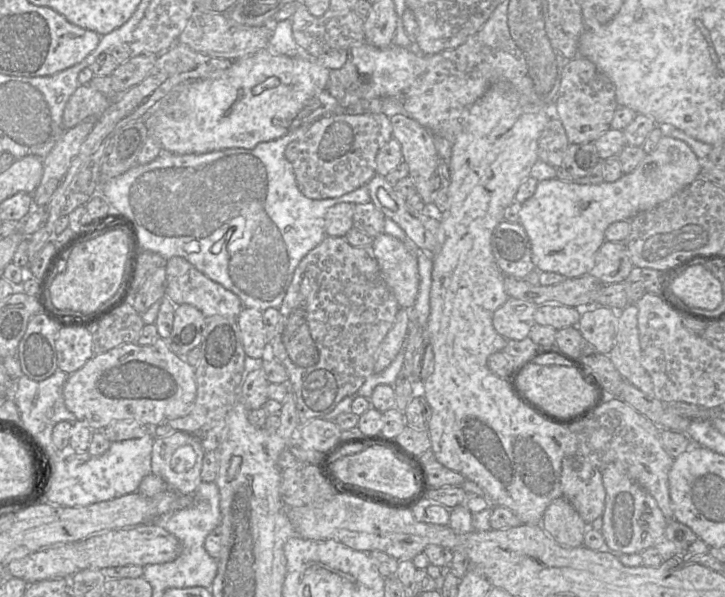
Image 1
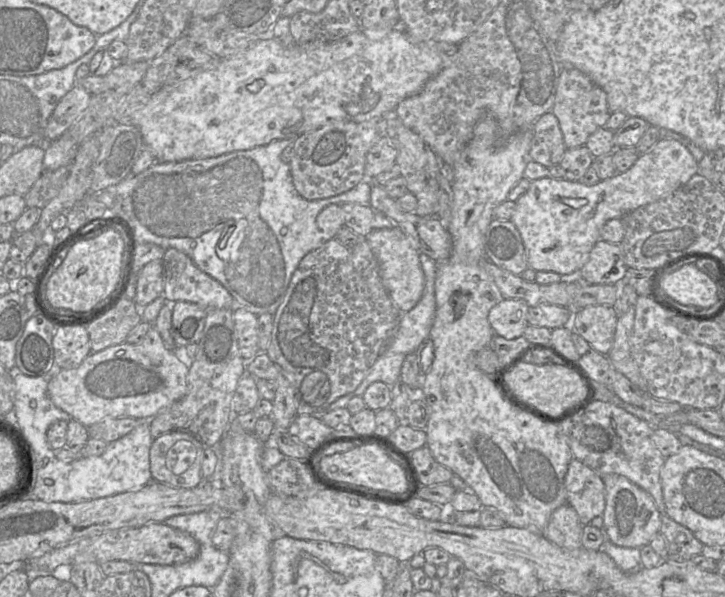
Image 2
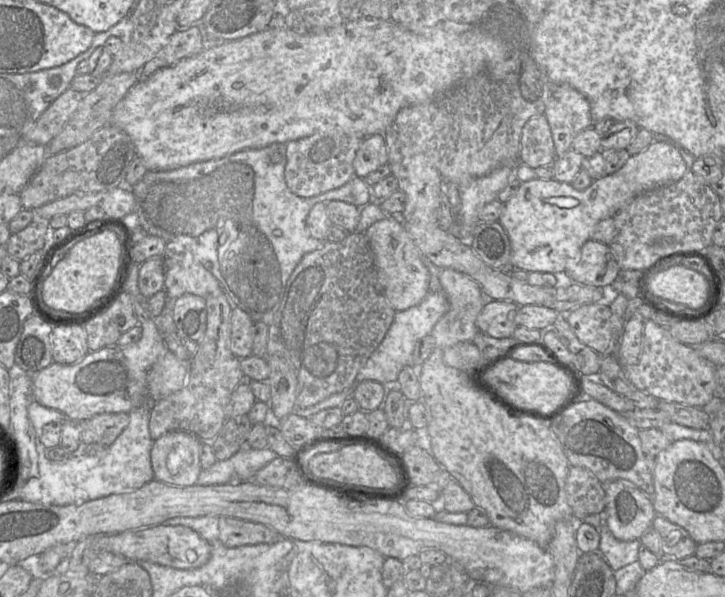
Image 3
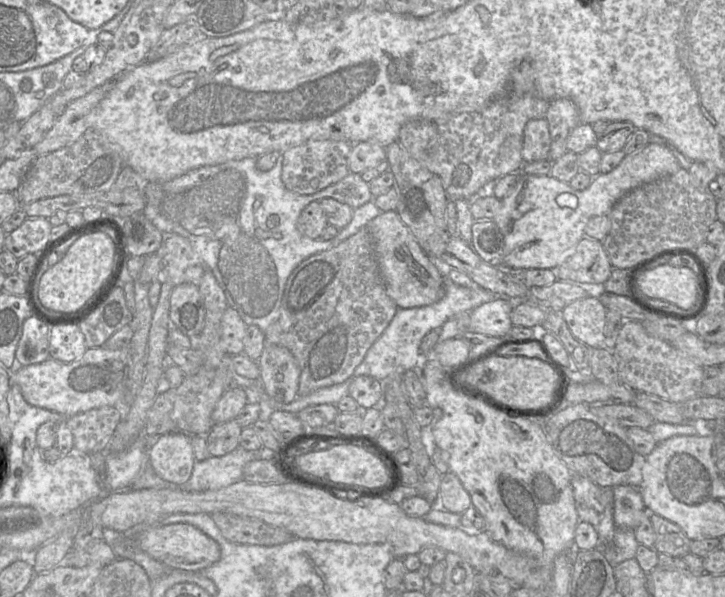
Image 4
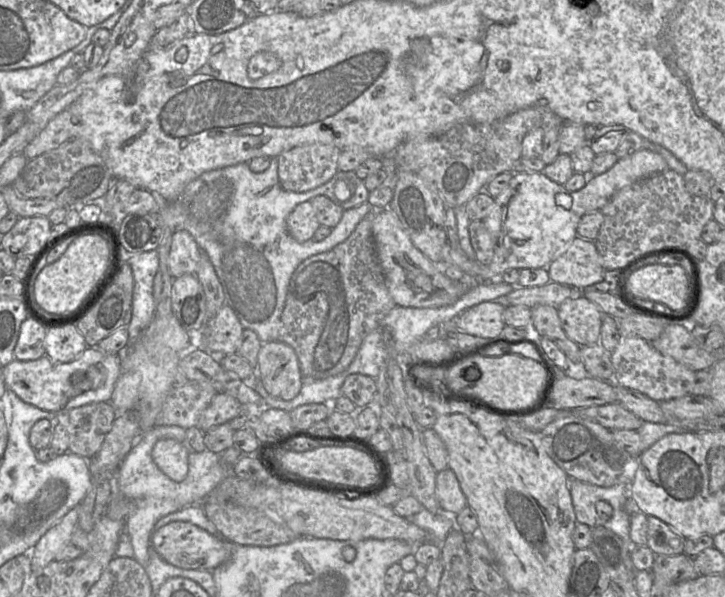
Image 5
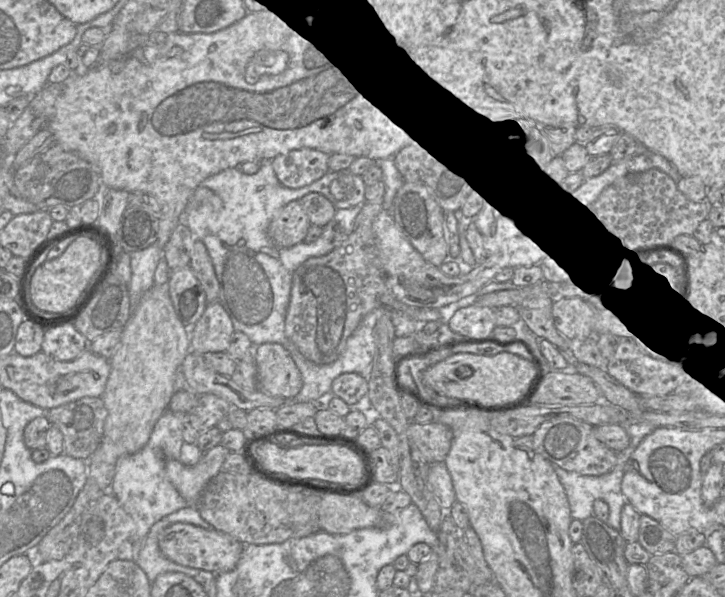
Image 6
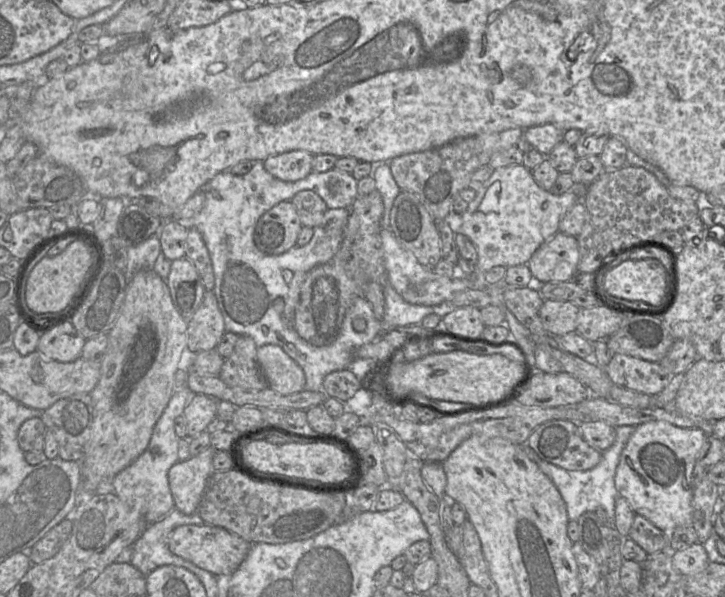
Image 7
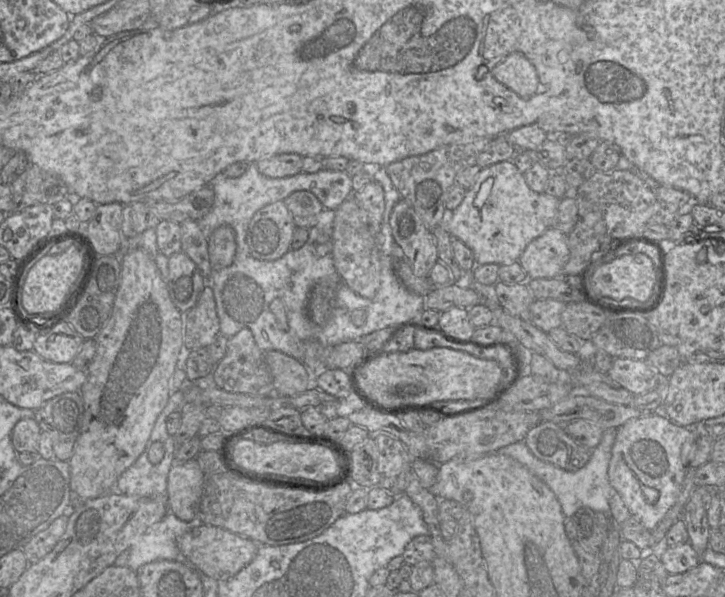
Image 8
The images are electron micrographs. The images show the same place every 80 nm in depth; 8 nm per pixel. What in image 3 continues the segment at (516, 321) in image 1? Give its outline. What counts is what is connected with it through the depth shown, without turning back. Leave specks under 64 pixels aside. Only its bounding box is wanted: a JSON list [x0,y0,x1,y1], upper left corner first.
[476,300,519,338]

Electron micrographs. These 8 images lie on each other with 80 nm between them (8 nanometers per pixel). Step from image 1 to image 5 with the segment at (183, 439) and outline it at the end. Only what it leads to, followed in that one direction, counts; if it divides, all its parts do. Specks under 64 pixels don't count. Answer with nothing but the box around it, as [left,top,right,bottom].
[152,439,188,482]

